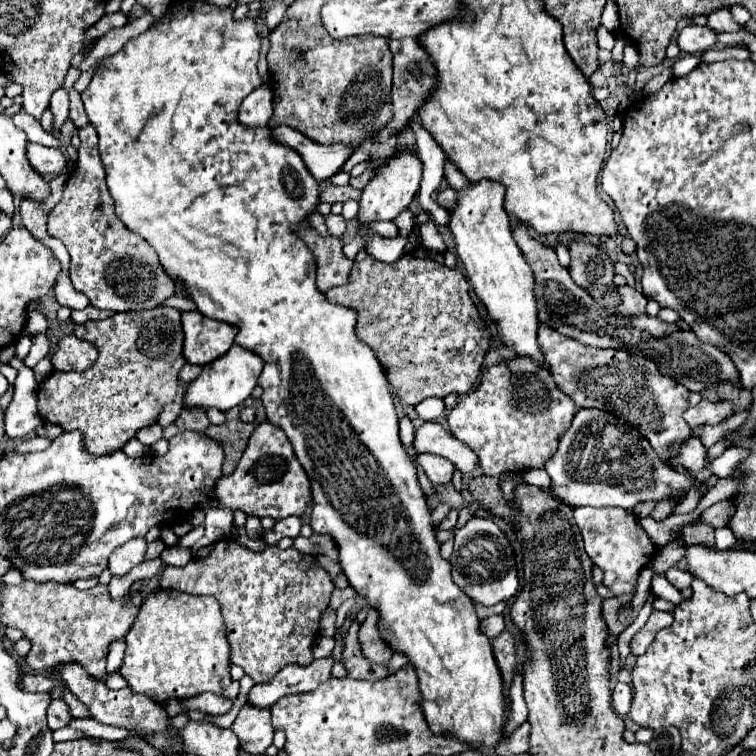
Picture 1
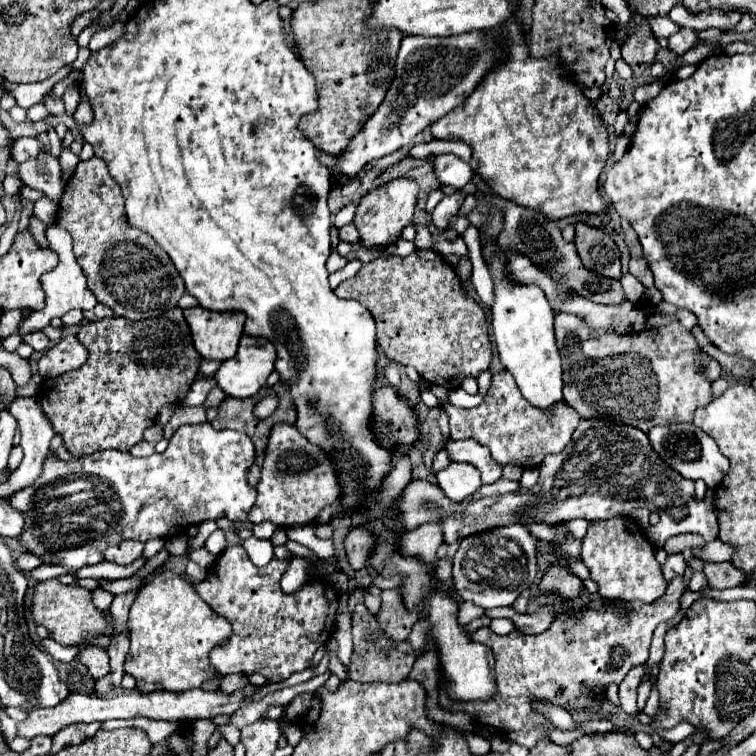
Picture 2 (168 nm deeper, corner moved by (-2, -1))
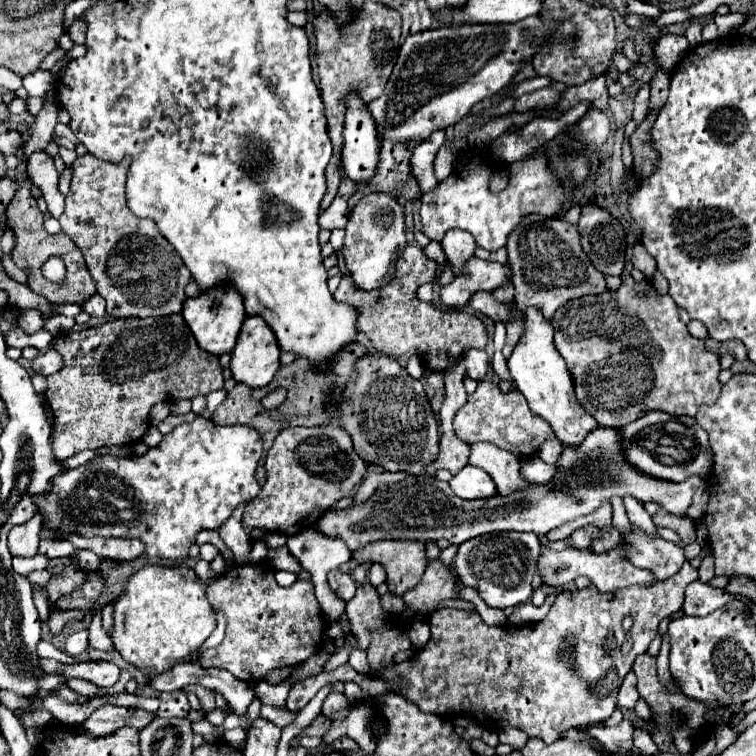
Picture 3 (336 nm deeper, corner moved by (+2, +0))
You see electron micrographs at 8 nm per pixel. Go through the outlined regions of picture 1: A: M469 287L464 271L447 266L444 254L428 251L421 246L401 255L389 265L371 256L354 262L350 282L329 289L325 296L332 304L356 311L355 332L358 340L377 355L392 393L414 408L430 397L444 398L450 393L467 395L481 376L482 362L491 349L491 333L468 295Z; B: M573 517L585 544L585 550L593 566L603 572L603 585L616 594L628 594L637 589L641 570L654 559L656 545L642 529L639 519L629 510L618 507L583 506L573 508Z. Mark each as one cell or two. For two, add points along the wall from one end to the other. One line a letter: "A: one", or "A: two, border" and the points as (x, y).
A: one
B: one

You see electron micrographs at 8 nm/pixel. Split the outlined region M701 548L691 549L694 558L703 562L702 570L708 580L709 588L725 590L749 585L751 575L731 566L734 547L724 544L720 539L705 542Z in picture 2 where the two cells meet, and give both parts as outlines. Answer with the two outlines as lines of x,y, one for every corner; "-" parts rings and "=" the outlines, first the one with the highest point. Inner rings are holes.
720,539
705,543
701,548
691,549
694,558
698,558
701,562
715,564
731,561
732,555
734,555
734,547
724,544
=
731,561
718,564
703,562
702,570
708,580
708,587
718,590
749,585
751,577
742,570
737,570
735,566
731,566

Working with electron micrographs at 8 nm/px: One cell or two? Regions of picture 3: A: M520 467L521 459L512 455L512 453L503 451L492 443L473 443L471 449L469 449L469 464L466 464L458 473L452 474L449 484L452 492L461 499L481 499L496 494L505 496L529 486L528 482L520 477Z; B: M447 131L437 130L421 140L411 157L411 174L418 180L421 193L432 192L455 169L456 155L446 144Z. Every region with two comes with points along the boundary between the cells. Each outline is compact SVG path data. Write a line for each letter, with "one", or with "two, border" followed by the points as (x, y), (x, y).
A: two, border (469, 464), (479, 466), (491, 478), (497, 493)
B: two, border (445, 143), (435, 153), (432, 161), (432, 171), (438, 182)

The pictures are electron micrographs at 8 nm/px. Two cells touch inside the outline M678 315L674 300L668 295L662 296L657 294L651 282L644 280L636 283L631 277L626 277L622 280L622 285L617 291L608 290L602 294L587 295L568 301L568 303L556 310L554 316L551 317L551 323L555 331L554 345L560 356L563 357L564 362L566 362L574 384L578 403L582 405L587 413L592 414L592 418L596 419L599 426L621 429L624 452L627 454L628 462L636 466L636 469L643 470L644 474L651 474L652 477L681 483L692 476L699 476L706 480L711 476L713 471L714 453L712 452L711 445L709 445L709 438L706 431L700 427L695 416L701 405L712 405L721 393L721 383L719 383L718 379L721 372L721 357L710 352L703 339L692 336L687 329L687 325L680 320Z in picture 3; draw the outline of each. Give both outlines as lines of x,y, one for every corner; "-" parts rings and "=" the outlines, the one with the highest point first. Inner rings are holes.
626,277
622,280
622,285
616,291
605,291
605,293
598,295
587,295
575,300
570,300
554,313
551,317
551,323
553,325
554,345
560,356
563,357
568,371
570,372
571,379
574,384
576,400
587,413
592,414
592,418
596,419
601,427
614,427
621,429
642,417
644,413
650,411
661,411
669,413
675,417
690,416
695,417
698,412
698,408
703,405
712,405
716,402
718,396
721,393
721,383
719,383
719,374
721,372
720,356
710,352
703,339
695,338
687,329
680,318
678,317
678,310
676,303
670,296
662,296
657,294
655,287
649,281
641,281
636,283
631,277
=
650,411
623,427
621,433
628,462
636,466
636,469
643,470
644,474
676,483
692,476
706,480
712,474
714,453
706,431
700,427
695,417
675,417
661,411

